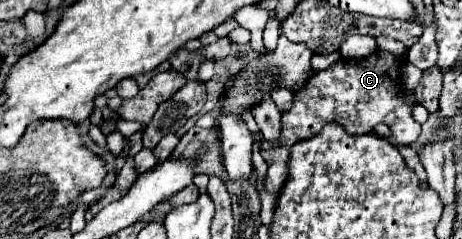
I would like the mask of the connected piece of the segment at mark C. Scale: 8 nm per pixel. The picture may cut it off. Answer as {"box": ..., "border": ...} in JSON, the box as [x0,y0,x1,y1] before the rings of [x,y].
{"box":[261,52,421,194],"border":[[[371,52],[367,58],[353,60],[341,58],[327,70],[315,72],[311,82],[303,86],[303,90],[295,92],[291,110],[283,112],[281,122],[281,140],[279,144],[261,144],[261,154],[269,164],[265,188],[271,194],[277,194],[287,180],[287,154],[293,144],[299,140],[313,138],[323,130],[327,122],[339,122],[349,134],[365,134],[371,132],[377,124],[385,122],[393,130],[393,140],[397,144],[413,144],[421,132],[421,124],[413,120],[413,106],[415,102],[407,96],[407,90],[401,82],[401,64],[405,62],[403,56],[393,56],[391,52]]]}

